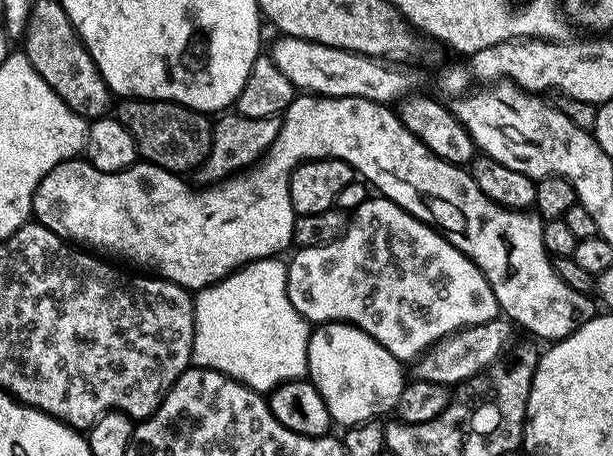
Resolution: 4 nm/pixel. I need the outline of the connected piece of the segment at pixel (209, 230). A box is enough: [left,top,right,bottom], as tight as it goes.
[31,95,596,343]

